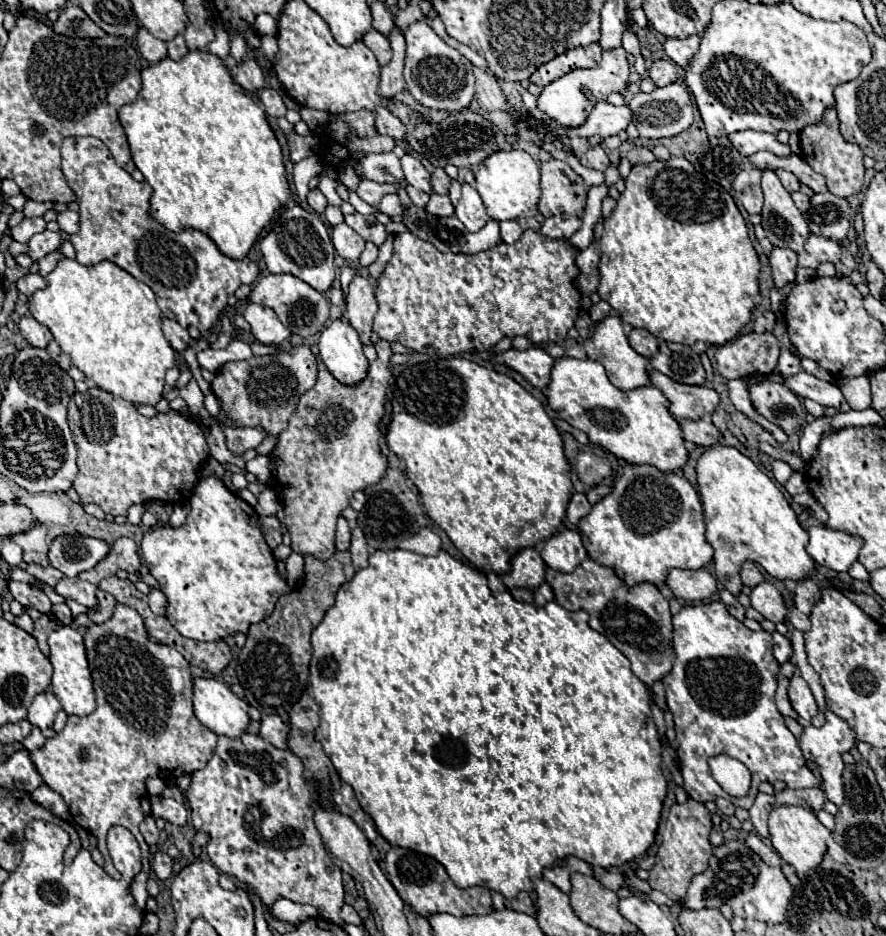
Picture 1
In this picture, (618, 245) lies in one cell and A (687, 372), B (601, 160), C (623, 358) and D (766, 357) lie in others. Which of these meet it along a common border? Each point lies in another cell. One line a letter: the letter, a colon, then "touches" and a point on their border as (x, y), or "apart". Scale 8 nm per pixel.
A: touches (676, 342)
B: apart
C: touches (620, 319)
D: touches (726, 342)

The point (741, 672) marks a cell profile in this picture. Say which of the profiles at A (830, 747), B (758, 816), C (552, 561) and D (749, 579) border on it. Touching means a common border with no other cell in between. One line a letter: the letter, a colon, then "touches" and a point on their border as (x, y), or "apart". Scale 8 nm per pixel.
A: touches (807, 762)
B: touches (753, 801)
C: apart
D: apart

